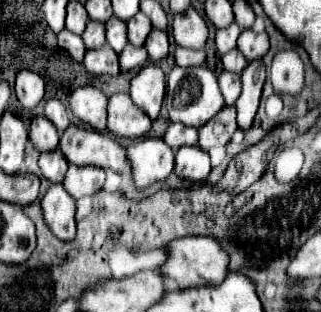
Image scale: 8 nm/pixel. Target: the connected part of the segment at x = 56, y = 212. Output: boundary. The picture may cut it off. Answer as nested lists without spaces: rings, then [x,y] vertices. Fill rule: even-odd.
[[[50,185],[46,195],[42,197],[42,211],[50,231],[62,239],[70,241],[76,235],[76,199],[64,189],[64,185]]]

